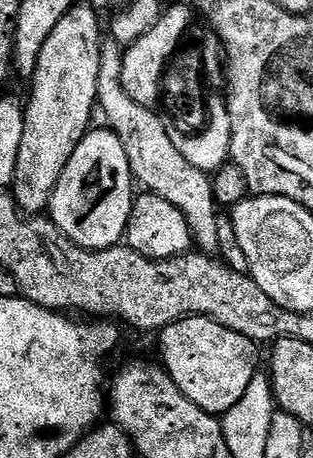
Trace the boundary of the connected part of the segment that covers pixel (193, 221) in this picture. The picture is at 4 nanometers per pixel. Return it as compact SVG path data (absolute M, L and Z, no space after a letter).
M111 40L105 41L100 48L100 63L98 64L98 92L96 93L96 101L98 103L99 113L104 113L108 117L107 125L118 136L118 140L122 140L122 148L126 148L126 156L130 160L130 168L132 169L133 179L140 180L144 178L144 182L151 193L162 196L162 200L170 200L170 204L174 204L174 208L178 208L178 212L182 212L182 216L186 216L186 222L190 224L190 232L195 249L201 254L219 255L218 248L218 220L221 215L218 213L218 205L212 191L213 179L207 173L194 167L190 161L178 152L174 143L170 140L170 134L167 131L169 123L159 118L157 112L151 106L143 106L137 104L135 100L130 100L130 96L126 96L126 88L122 88L120 81L122 80L122 68L124 67L124 50Z

